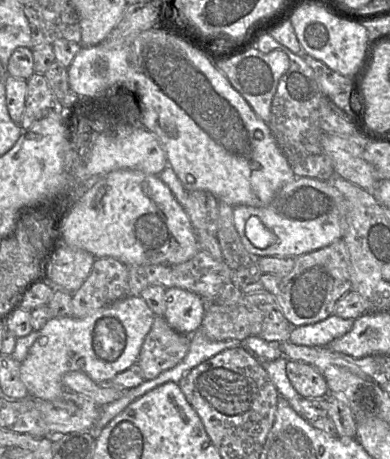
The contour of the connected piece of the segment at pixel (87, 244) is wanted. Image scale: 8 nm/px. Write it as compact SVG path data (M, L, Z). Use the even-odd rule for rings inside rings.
M120 169L113 171L106 176L99 178L97 181L90 183L87 187L84 187L84 194L76 205L71 209L69 214L63 220L62 223L62 245L69 247L77 247L85 250L96 258L112 257L124 265L136 266L136 265L174 265L180 264L191 259L198 251L198 243L196 238L195 230L184 211L181 204L176 200L168 186L163 183L157 175L147 174L142 171L133 169Z

